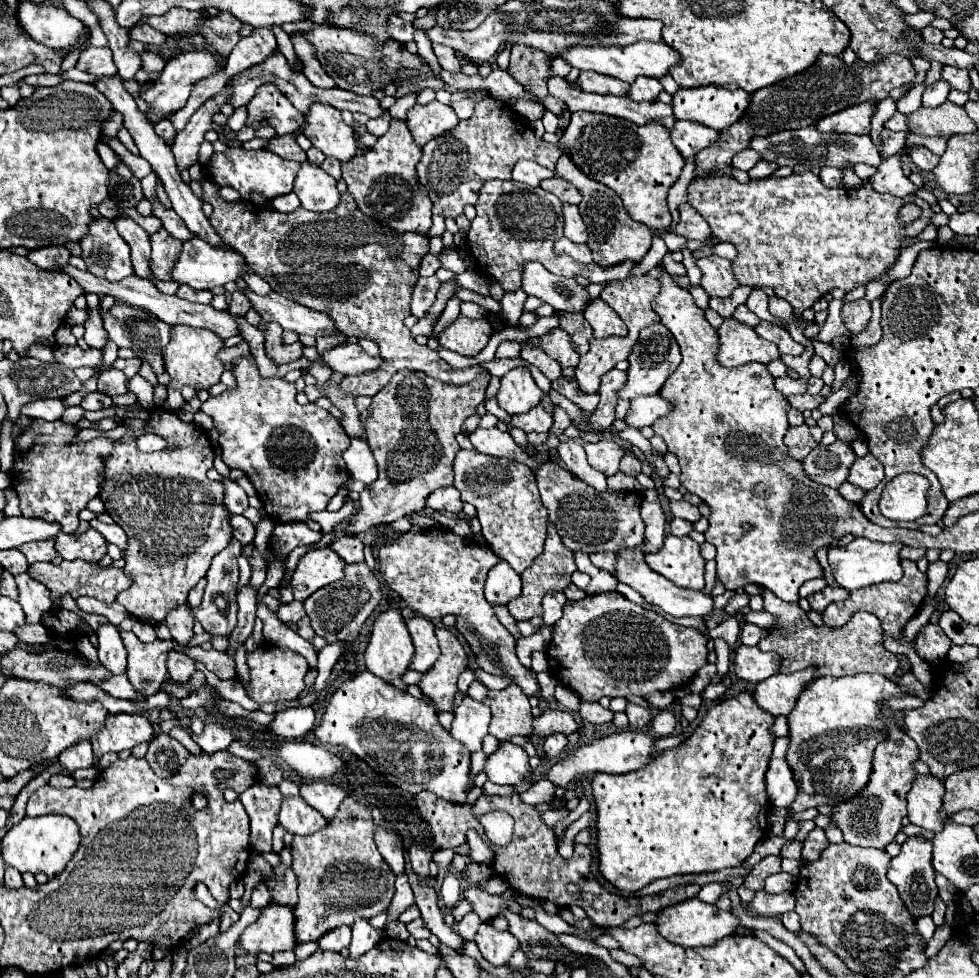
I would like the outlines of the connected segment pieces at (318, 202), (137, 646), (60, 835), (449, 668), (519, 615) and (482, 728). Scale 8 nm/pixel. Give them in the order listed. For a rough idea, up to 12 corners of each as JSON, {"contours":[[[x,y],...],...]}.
{"contours":[[[301,164],[293,192],[301,206],[329,212],[341,200],[335,180]],[[121,632],[127,678],[151,696],[167,678],[173,640],[141,642]],[[59,814],[25,816],[1,840],[5,866],[63,872],[79,826]],[[437,626],[441,656],[419,688],[435,710],[451,710],[469,656],[457,636]],[[553,524],[543,552],[521,574],[507,608],[515,620],[541,616],[541,600],[565,590],[577,570]],[[465,696],[449,732],[481,750],[489,734],[489,708]]]}

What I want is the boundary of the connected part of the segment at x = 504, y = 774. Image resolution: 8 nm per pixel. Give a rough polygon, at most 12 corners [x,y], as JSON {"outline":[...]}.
{"outline":[[503,742],[485,764],[495,784],[519,784],[527,752]]}

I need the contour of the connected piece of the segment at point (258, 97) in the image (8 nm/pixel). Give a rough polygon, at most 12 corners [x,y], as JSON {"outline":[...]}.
{"outline":[[275,84],[247,104],[247,126],[291,134],[305,120]]}

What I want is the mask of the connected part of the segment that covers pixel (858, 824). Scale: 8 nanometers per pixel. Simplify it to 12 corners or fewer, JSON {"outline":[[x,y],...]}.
{"outline":[[911,696],[883,706],[887,742],[871,784],[831,816],[847,844],[885,848],[901,830],[919,758],[893,724]]}

